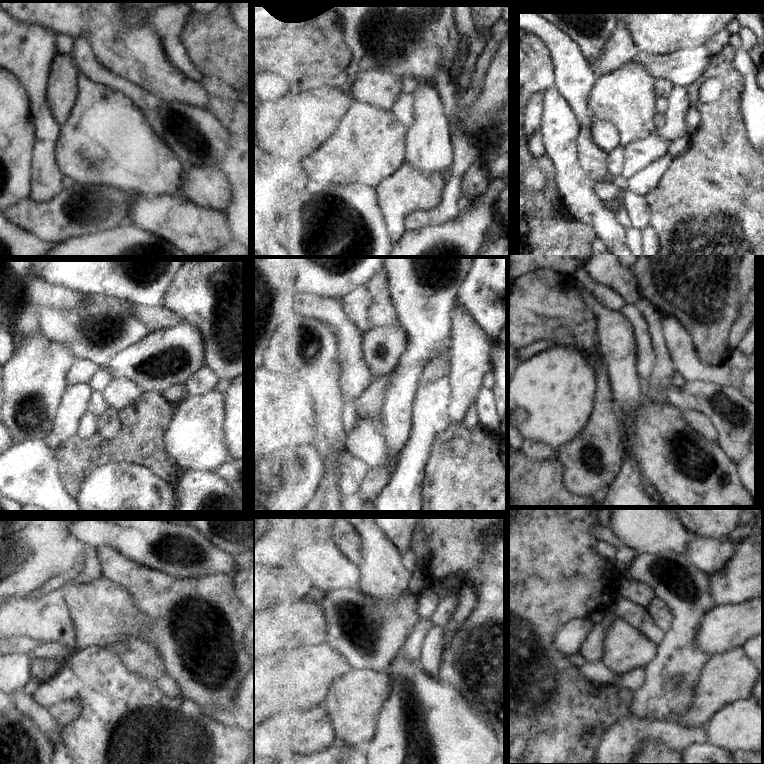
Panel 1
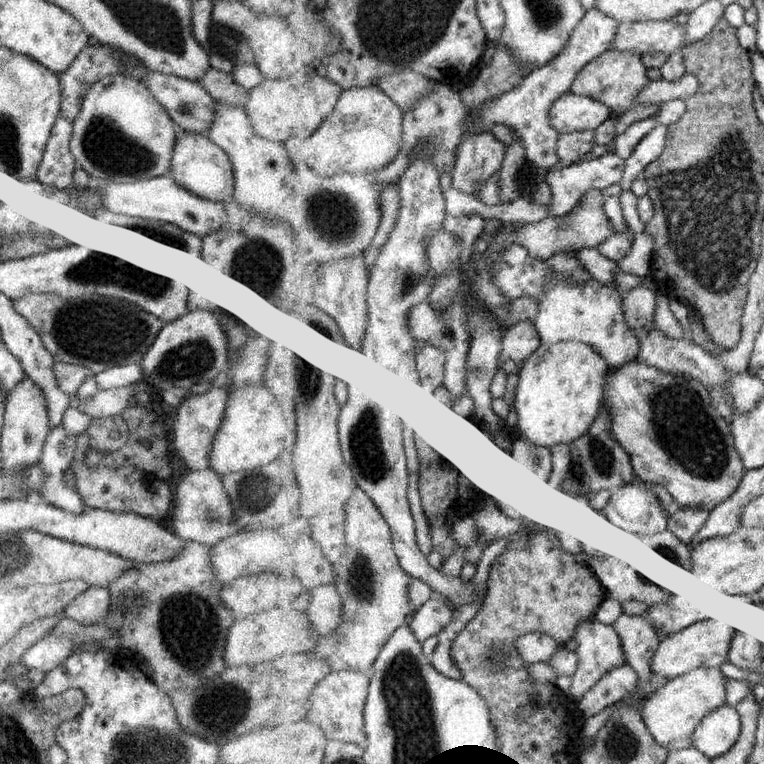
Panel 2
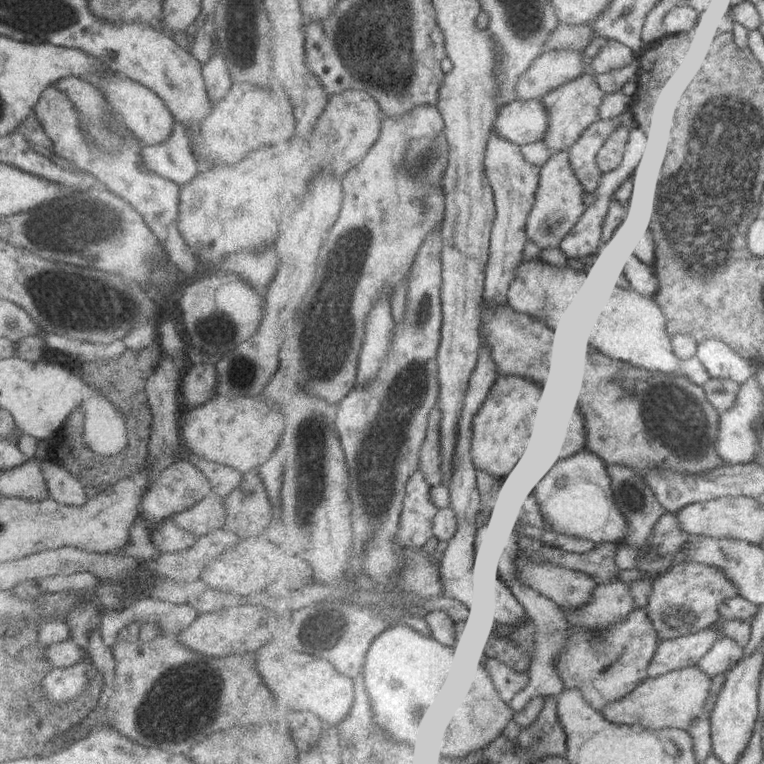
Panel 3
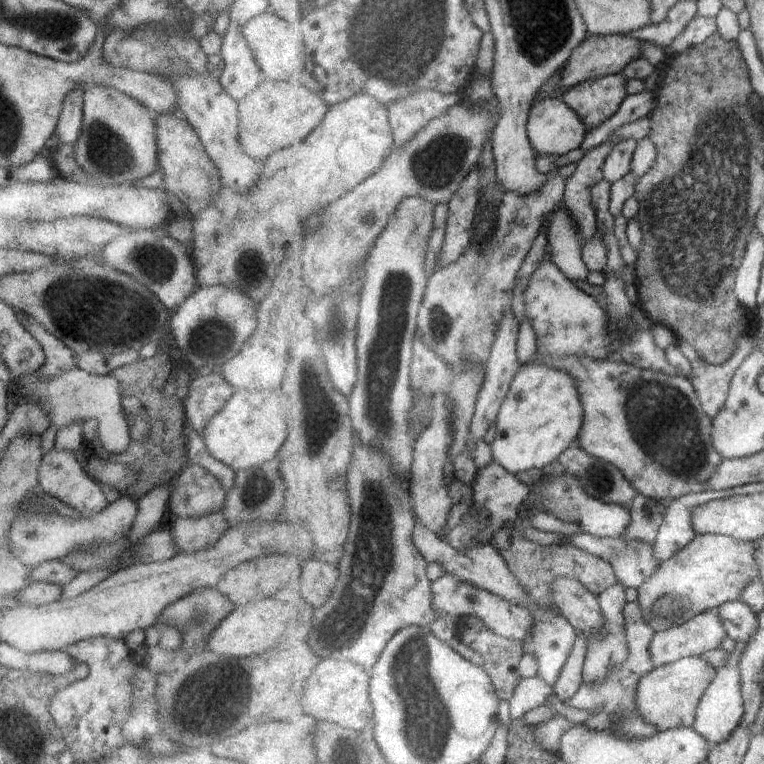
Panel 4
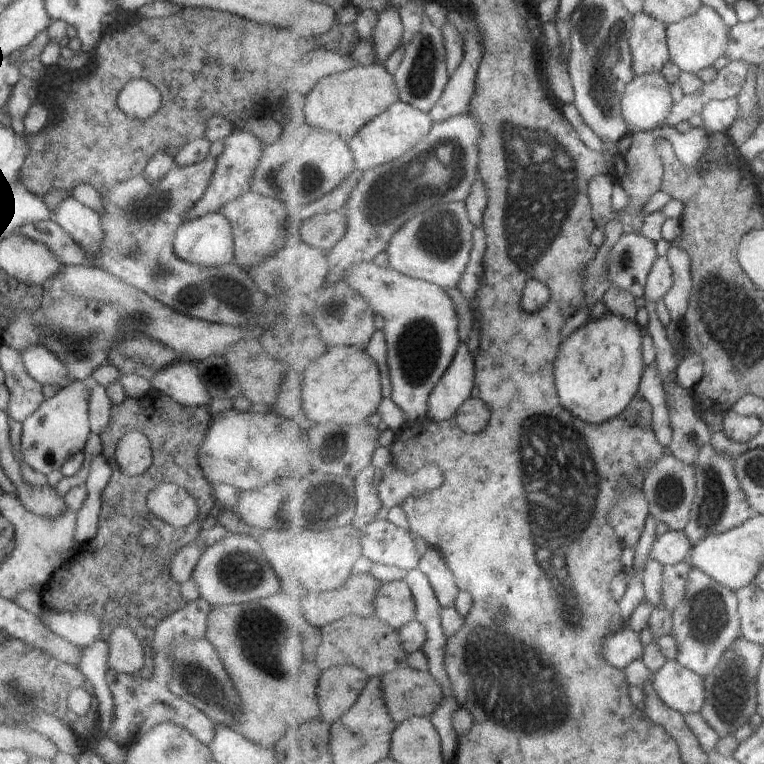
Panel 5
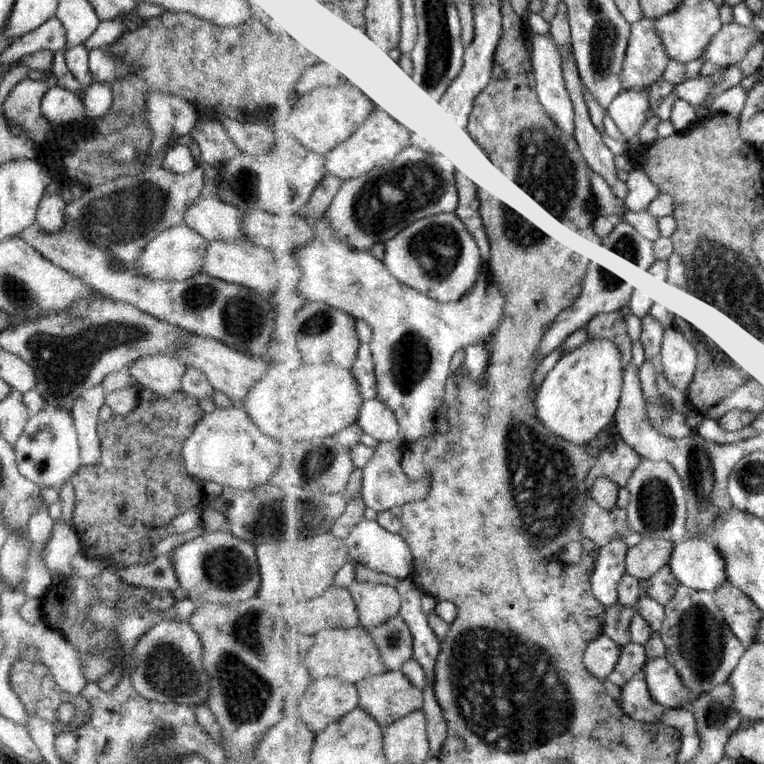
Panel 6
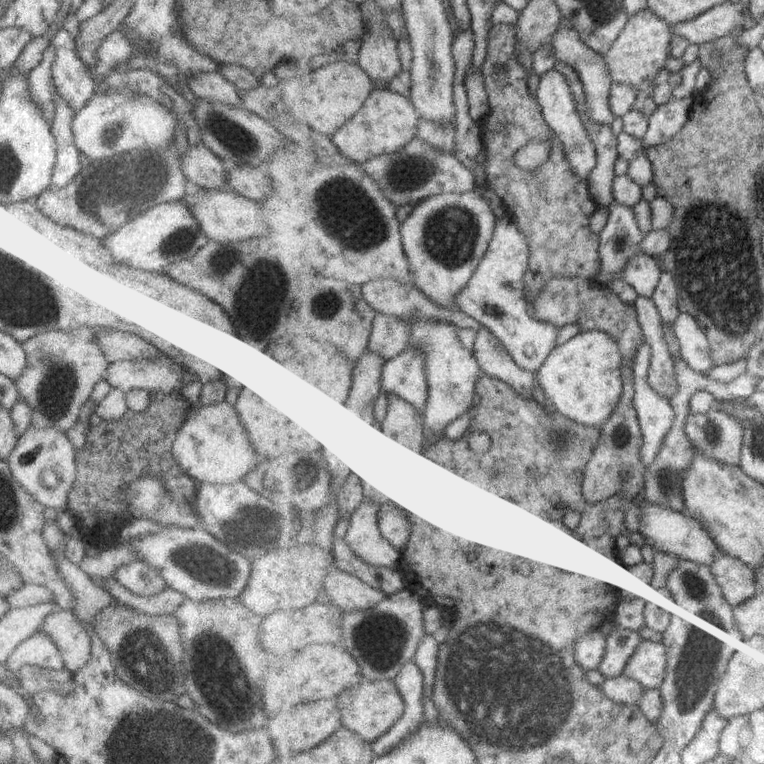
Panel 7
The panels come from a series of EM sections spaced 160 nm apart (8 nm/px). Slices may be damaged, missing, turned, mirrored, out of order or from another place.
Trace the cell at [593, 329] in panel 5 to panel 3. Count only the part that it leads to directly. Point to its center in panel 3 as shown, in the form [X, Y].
[518, 416]

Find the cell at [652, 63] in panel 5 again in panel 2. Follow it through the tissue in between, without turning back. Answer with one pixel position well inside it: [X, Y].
[617, 78]

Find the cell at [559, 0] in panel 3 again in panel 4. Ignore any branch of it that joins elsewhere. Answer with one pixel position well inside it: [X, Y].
[606, 11]

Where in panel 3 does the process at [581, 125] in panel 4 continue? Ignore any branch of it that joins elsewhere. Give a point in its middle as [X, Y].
[526, 123]

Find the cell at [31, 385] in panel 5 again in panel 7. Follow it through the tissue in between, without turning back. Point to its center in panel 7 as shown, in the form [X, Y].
[1, 437]

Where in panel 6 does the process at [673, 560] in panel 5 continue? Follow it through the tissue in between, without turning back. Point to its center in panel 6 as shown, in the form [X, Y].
[645, 560]

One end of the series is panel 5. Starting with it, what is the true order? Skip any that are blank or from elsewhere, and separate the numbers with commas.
5, 6, 7, 1, 2, 4, 3

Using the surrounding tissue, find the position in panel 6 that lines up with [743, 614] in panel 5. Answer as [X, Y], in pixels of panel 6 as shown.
[736, 622]

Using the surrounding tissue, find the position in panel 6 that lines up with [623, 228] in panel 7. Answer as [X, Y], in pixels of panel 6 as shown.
[619, 238]

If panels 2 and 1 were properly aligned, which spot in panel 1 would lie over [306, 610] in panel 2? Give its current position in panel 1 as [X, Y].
[307, 606]

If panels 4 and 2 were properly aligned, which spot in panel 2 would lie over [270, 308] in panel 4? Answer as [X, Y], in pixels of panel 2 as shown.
[277, 297]

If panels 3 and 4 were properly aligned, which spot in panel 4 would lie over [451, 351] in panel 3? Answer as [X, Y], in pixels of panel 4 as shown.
[464, 355]

